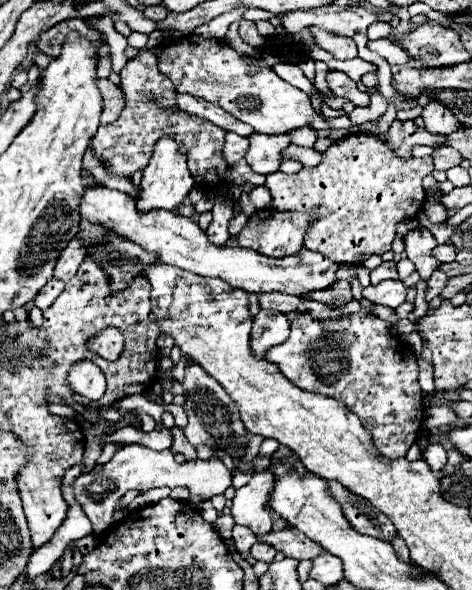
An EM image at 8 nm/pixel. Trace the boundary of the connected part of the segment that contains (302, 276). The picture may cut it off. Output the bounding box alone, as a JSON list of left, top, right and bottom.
[82,186,340,296]

